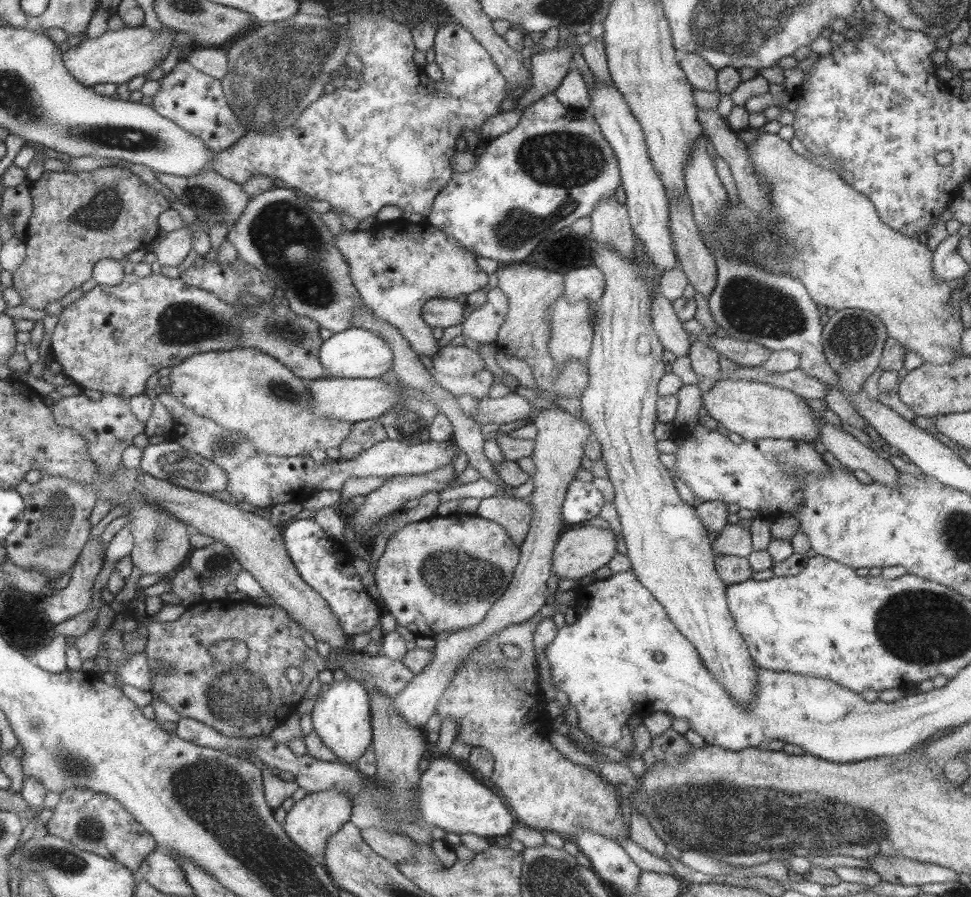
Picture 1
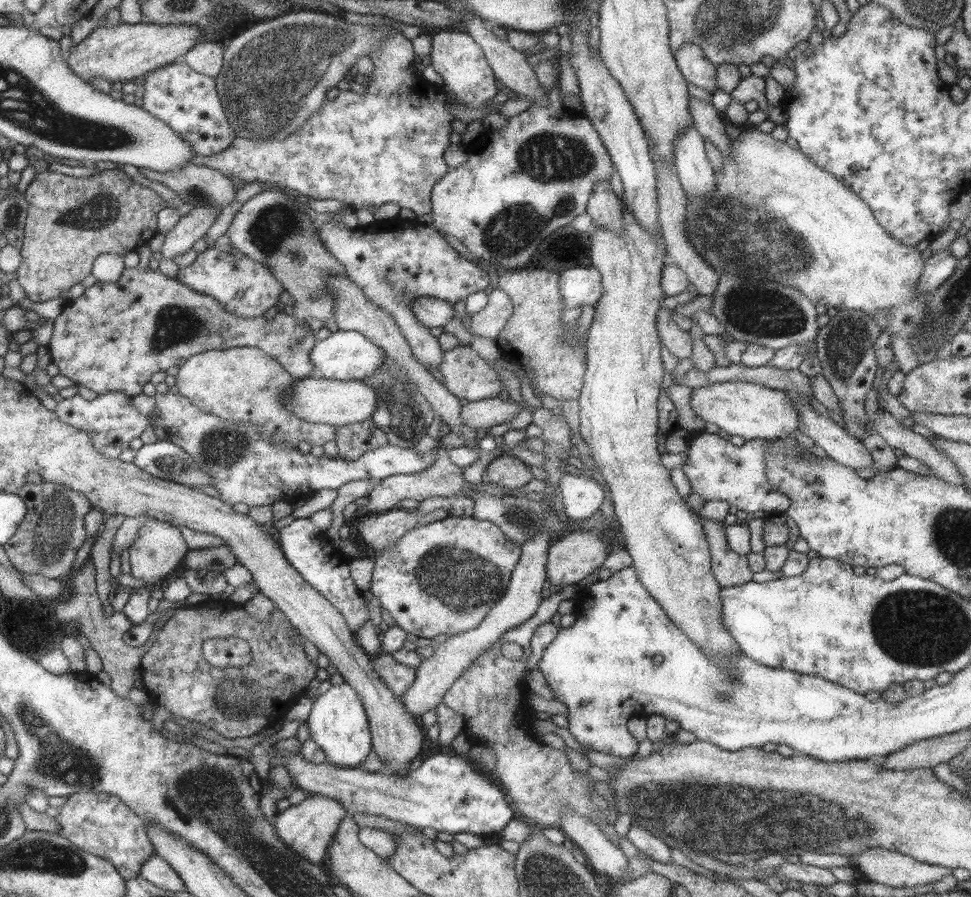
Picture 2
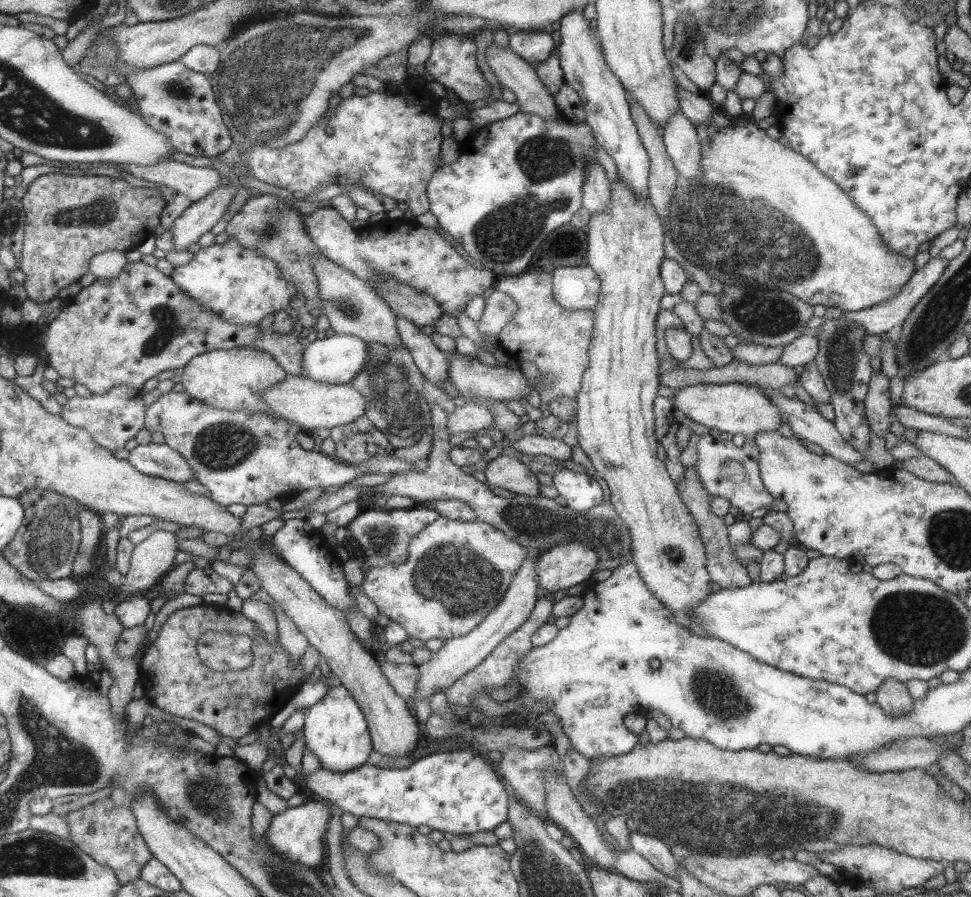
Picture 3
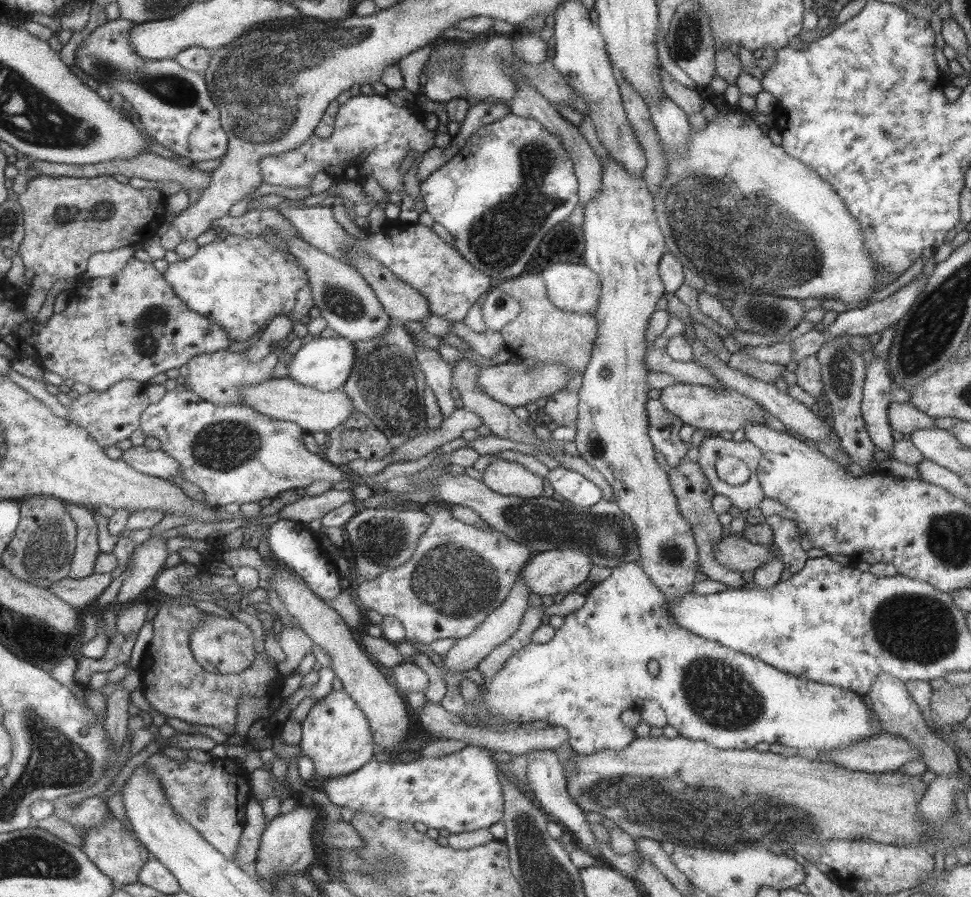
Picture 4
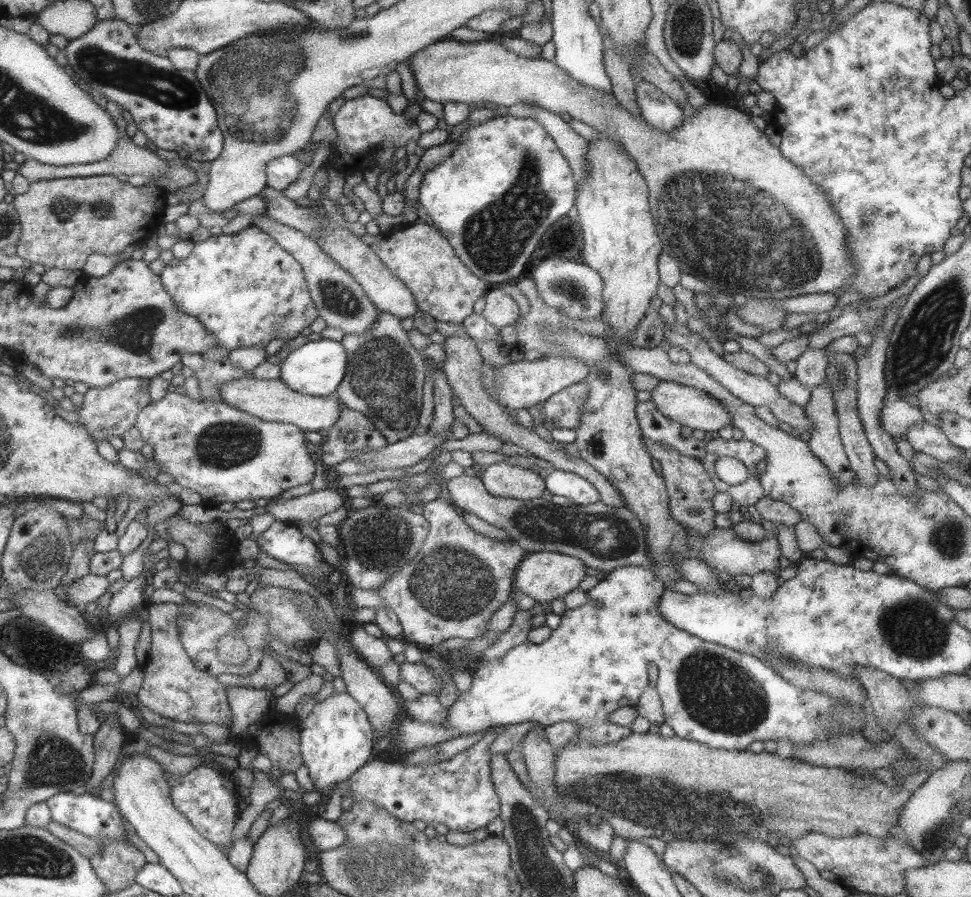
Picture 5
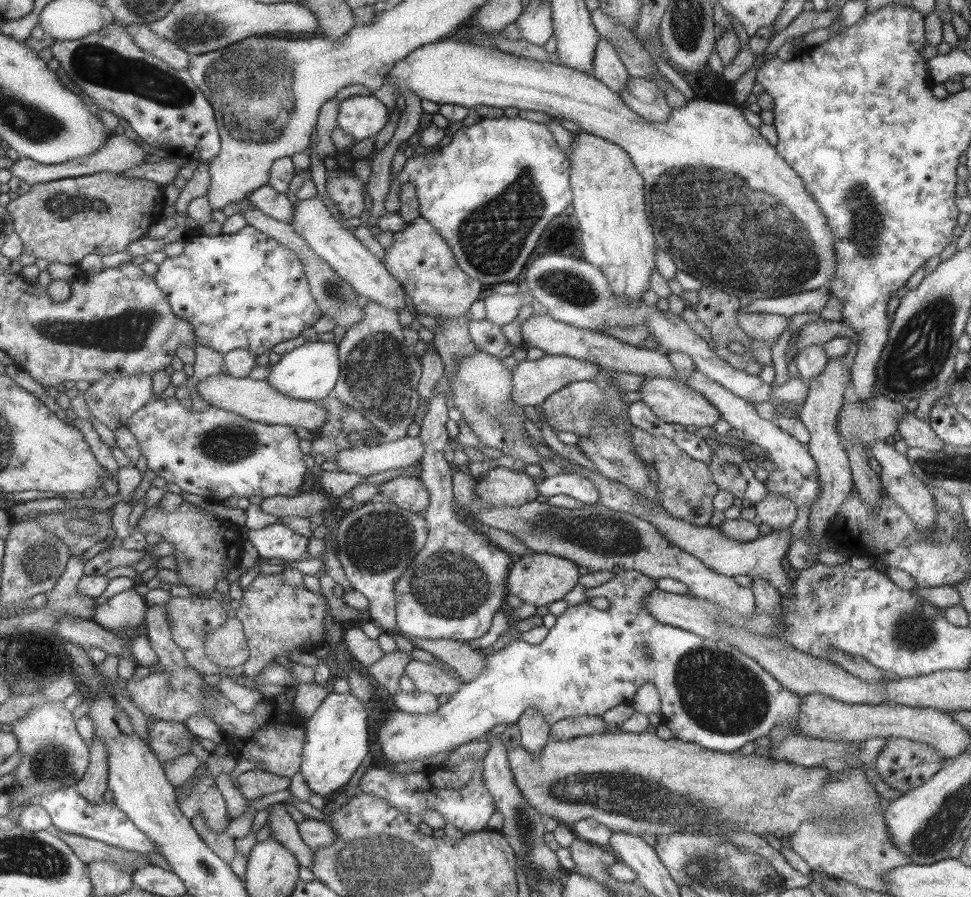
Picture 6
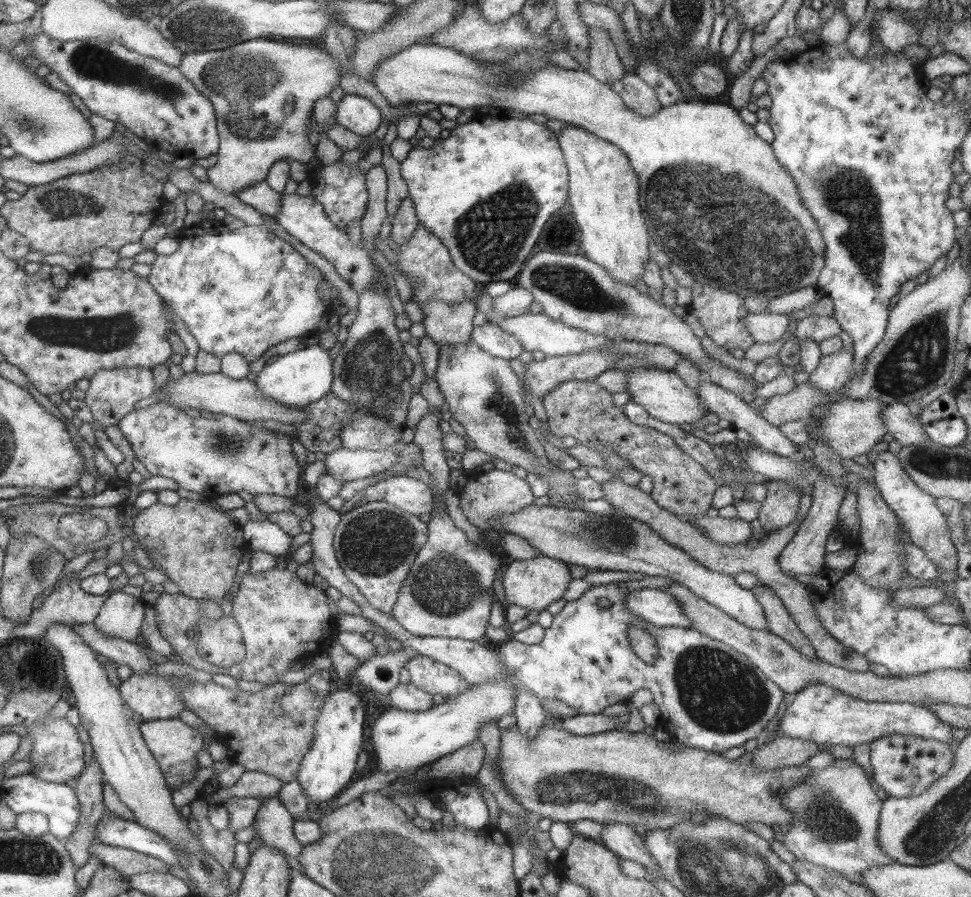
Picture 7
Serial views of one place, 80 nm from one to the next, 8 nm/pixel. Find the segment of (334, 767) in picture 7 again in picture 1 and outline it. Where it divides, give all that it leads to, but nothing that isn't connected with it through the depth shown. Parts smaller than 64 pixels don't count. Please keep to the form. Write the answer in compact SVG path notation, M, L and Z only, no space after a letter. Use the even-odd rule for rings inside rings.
M351 677L340 682L332 681L328 686L312 706L312 727L321 742L336 756L336 760L353 765L363 756L372 739L368 691L361 682Z

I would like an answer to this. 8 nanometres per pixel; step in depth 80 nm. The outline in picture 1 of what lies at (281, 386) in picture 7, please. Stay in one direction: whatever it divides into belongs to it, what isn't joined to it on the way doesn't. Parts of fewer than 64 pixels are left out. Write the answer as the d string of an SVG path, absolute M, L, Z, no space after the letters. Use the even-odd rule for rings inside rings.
M354 327L332 333L327 340L323 340L318 348L318 359L326 376L333 378L379 378L392 368L389 345L375 333Z

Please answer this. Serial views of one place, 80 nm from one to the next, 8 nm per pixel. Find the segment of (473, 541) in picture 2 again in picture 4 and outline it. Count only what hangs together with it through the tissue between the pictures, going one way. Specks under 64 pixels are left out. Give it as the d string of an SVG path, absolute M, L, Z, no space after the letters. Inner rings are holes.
M433 500L425 504L422 511L429 515L430 523L419 537L411 559L405 565L387 570L371 581L354 585L353 595L363 610L374 610L381 616L393 616L399 621L407 642L431 644L438 638L465 638L505 600L520 571L531 558L531 552L506 538L502 532L479 530L457 520L443 503Z

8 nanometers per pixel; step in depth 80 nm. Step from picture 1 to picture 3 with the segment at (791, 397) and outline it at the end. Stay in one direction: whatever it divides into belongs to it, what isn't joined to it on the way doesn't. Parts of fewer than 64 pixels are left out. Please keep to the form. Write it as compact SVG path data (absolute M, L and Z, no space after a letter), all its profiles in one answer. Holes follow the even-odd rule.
M747 383L684 386L675 389L670 399L674 410L682 412L693 422L732 435L741 433L748 439L761 431L775 431L782 423L778 410L772 402L756 388L756 385L747 385Z

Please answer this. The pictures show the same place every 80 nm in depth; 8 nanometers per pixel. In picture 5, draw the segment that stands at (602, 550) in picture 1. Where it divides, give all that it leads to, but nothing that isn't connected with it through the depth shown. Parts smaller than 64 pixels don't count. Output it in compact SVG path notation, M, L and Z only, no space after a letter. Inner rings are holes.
M529 553L523 558L515 570L513 578L513 591L518 595L531 597L540 606L549 605L556 598L563 598L575 588L586 576L586 567L580 559L560 553Z

